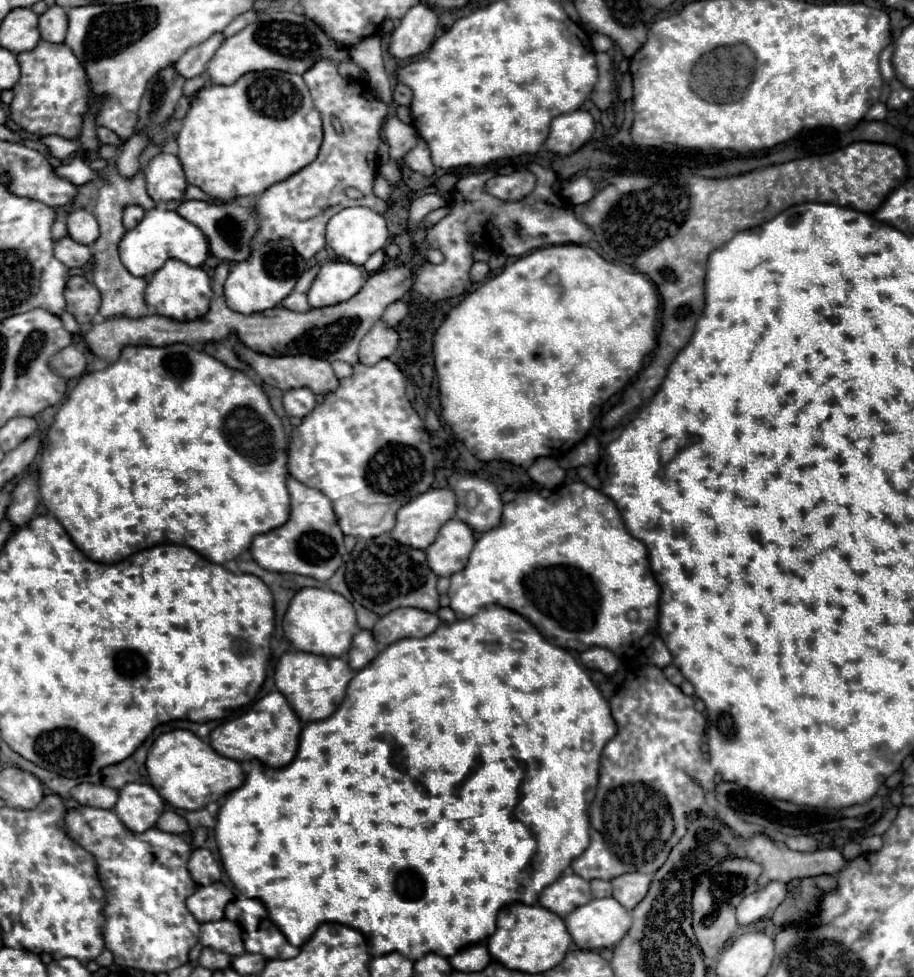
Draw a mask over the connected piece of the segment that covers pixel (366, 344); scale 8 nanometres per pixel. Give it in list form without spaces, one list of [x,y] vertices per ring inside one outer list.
[[[378,321],[370,331],[368,335],[360,341],[360,363],[362,365],[376,365],[380,359],[386,359],[390,357],[396,347],[398,347],[398,333],[396,329],[390,329],[390,327],[384,327],[382,321]]]

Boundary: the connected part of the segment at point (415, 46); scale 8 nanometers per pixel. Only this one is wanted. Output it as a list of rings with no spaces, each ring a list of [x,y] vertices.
[[[424,3],[412,7],[402,19],[400,19],[400,25],[394,27],[394,31],[390,33],[390,41],[388,41],[388,55],[392,59],[398,59],[398,61],[410,61],[414,55],[420,55],[424,51],[428,51],[428,47],[432,45],[434,41],[434,35],[436,35],[436,25],[438,25],[438,17],[432,9],[424,7]]]

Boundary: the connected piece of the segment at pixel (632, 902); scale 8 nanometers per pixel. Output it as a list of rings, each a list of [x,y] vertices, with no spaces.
[[[626,873],[624,877],[616,877],[616,881],[612,881],[614,899],[628,911],[632,911],[646,897],[650,883],[652,875],[644,873]]]

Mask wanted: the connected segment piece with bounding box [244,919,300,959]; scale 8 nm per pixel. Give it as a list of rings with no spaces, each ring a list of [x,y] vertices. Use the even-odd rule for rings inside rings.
[[[264,919],[254,933],[246,933],[244,945],[248,953],[260,953],[266,959],[292,959],[300,953],[300,949],[290,945],[270,919]]]

